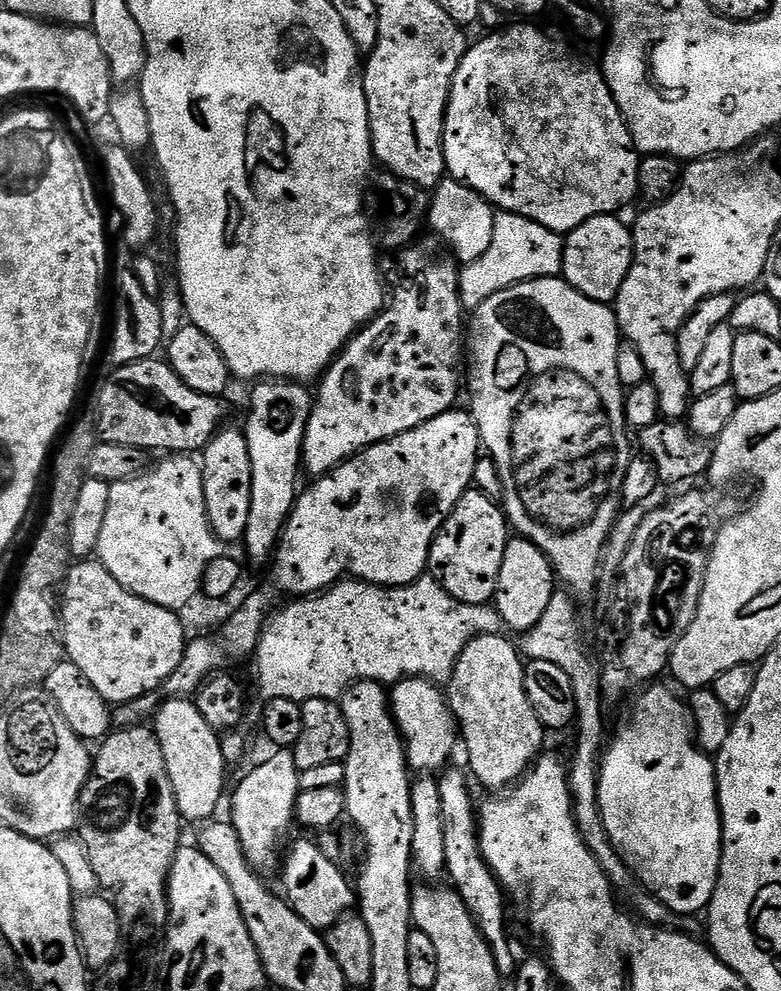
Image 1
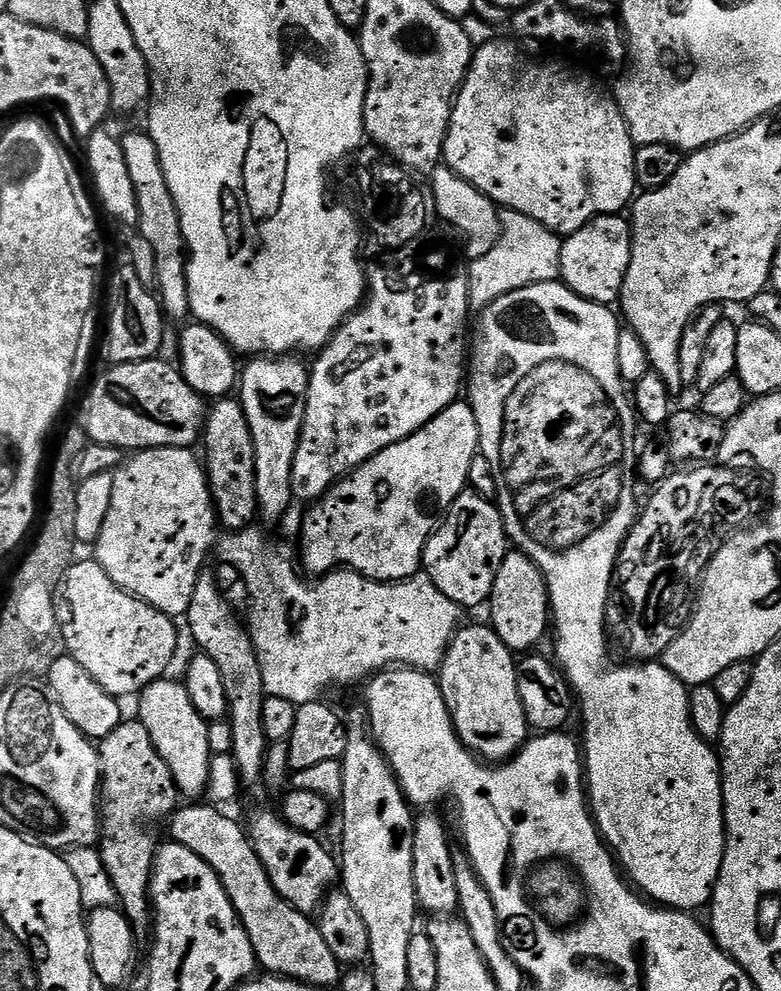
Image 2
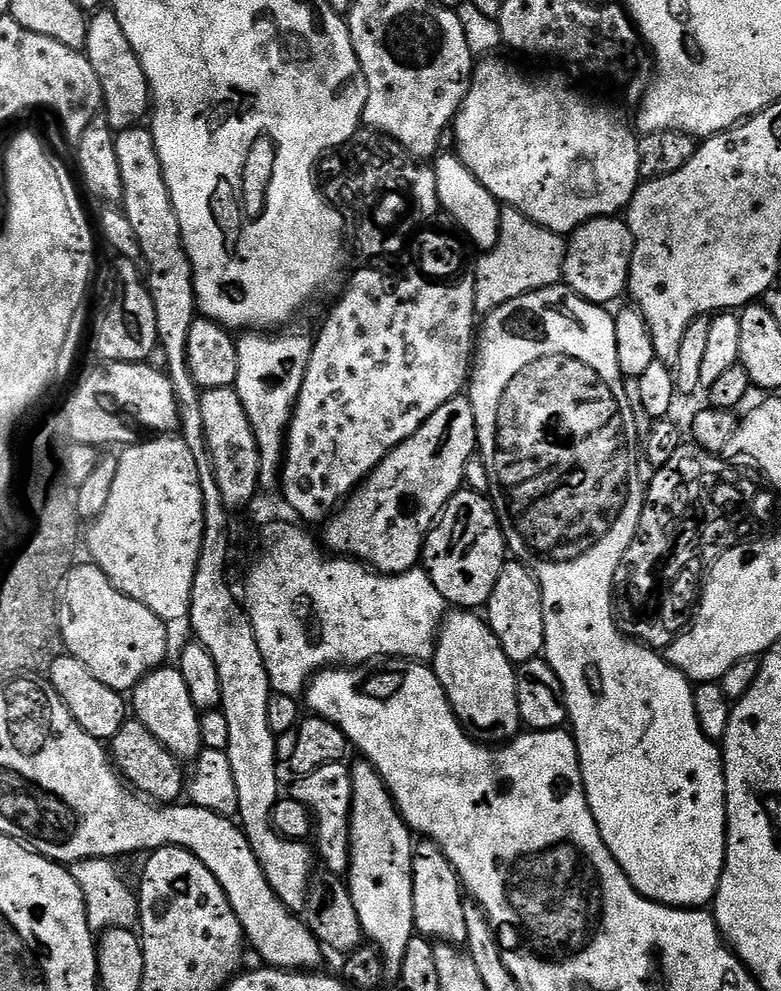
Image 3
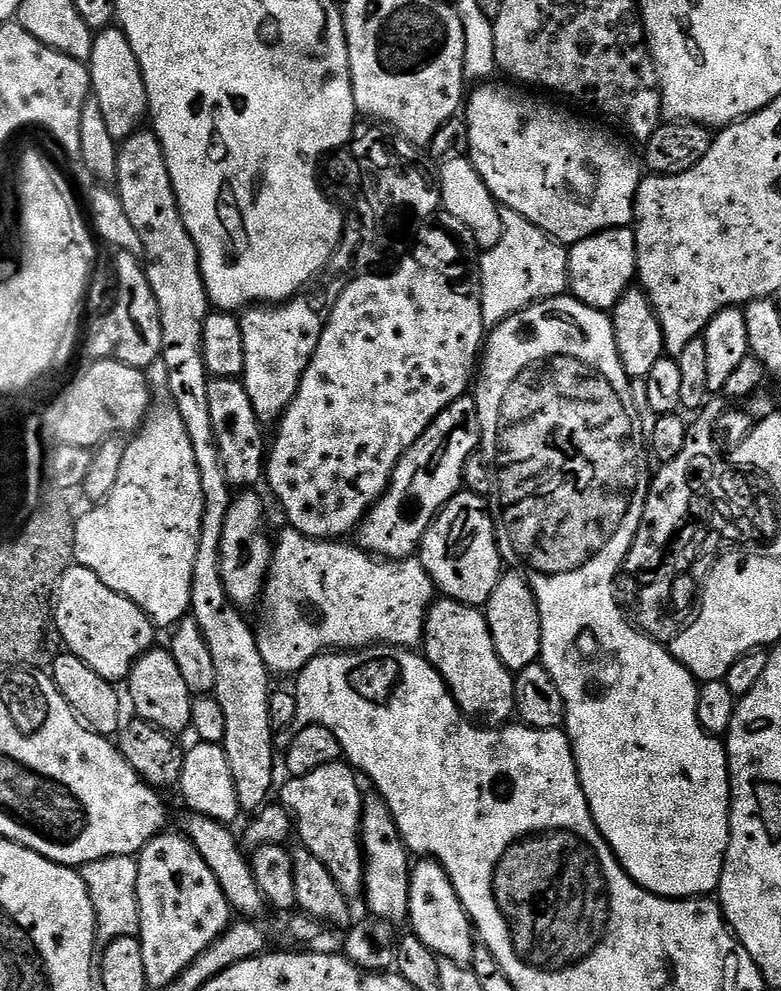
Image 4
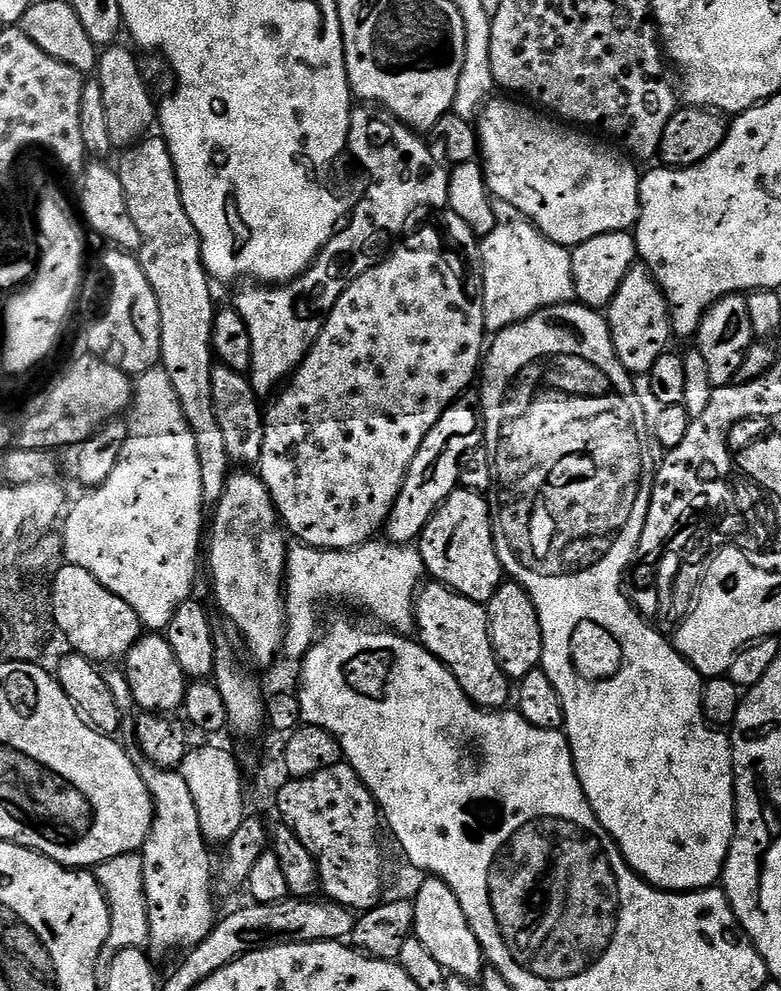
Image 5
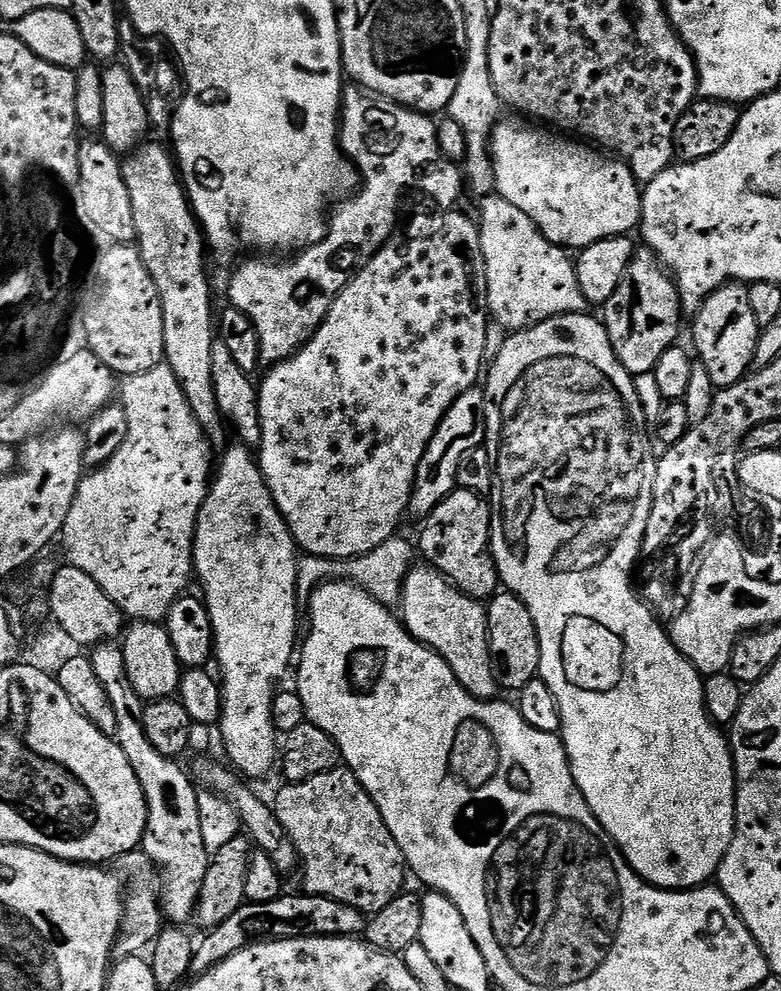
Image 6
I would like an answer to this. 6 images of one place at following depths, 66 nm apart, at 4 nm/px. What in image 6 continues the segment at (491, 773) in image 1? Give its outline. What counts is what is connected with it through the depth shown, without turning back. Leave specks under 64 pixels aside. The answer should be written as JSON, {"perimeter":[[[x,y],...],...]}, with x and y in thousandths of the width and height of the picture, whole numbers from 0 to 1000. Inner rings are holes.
{"perimeter":[[[529,571],[517,584],[517,600],[512,602],[510,610],[517,633],[534,648],[554,654],[572,668],[586,688],[602,701],[615,706],[631,705],[636,701],[638,691],[630,679],[621,610],[606,601],[588,597],[560,573],[542,572]]]}

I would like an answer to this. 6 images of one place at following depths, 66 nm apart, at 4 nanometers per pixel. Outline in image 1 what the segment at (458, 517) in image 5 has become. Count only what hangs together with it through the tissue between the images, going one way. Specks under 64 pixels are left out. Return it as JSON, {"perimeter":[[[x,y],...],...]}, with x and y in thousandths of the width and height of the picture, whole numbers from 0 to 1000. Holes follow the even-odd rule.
{"perimeter":[[[613,494],[597,495],[581,511],[579,518],[574,520],[574,526],[553,545],[547,576],[593,609],[625,609],[635,600],[638,575],[643,575],[643,559],[648,559],[652,544],[653,530],[644,512],[636,506],[627,504],[621,496]]]}

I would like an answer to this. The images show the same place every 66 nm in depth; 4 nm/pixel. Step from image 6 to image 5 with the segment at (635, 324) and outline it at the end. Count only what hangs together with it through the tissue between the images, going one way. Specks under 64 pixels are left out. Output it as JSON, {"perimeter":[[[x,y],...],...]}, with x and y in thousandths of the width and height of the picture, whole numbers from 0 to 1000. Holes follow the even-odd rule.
{"perimeter":[[[822,264],[809,267],[809,271],[796,281],[791,297],[778,306],[776,312],[778,332],[786,345],[789,360],[807,377],[827,377],[843,365],[850,355],[857,354],[860,334],[860,316],[843,285],[830,275],[830,269]]]}

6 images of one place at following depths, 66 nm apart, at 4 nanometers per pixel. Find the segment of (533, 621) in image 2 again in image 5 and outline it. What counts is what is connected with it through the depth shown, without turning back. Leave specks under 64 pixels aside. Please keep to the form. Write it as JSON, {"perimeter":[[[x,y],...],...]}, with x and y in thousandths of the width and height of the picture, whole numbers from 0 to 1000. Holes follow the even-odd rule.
{"perimeter":[[[645,587],[627,602],[622,613],[625,639],[633,656],[633,664],[652,687],[665,688],[668,684],[673,684],[673,680],[688,677],[697,664],[694,636],[684,607],[667,589]]]}

